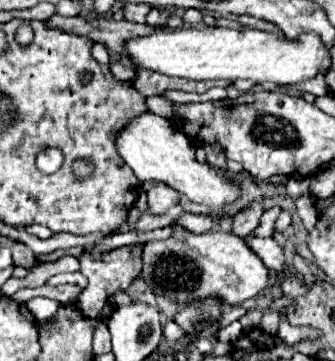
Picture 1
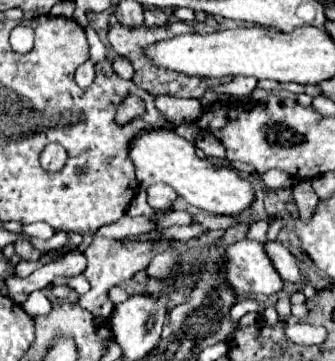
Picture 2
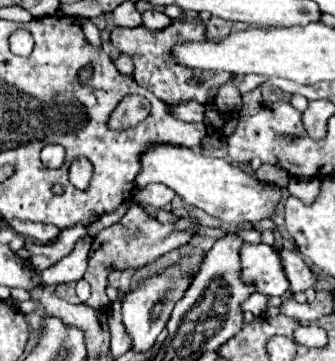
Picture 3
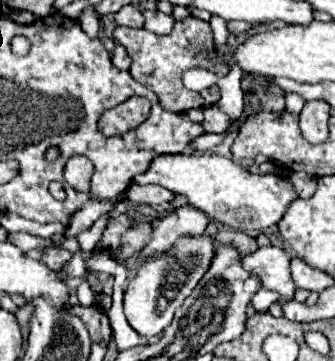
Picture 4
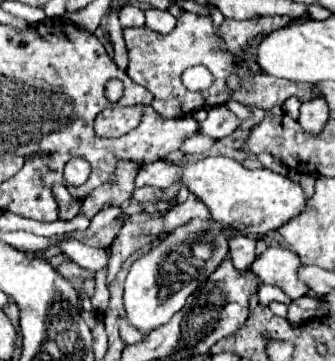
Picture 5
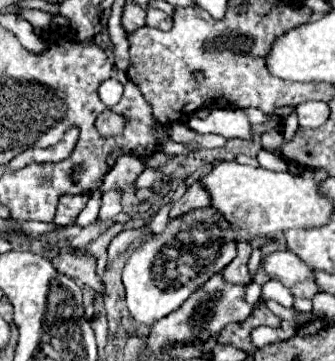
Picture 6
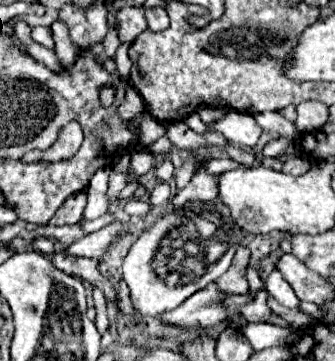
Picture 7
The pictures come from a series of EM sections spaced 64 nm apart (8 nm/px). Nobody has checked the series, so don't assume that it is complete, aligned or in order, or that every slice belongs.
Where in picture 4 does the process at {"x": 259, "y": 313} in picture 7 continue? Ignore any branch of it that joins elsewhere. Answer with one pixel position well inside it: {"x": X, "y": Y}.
{"x": 215, "y": 313}

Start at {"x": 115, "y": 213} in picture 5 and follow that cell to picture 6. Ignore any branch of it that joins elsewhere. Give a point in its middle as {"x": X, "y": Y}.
{"x": 112, "y": 201}

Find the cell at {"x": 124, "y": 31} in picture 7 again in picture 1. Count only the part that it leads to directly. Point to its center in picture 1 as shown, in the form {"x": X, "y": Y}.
{"x": 131, "y": 13}

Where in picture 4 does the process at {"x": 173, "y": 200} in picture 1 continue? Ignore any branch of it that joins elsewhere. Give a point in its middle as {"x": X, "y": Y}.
{"x": 141, "y": 195}

